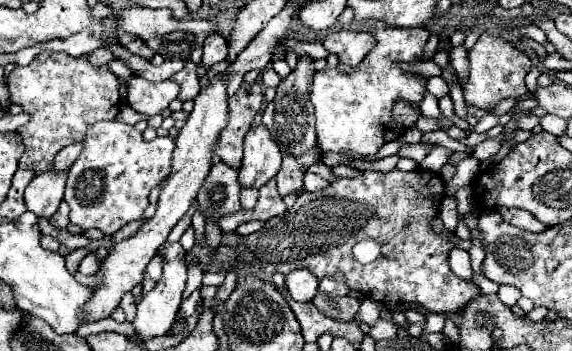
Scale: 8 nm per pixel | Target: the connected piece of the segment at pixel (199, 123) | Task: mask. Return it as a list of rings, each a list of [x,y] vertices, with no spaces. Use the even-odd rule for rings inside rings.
[[[223,80],[211,82],[205,90],[201,90],[195,98],[195,108],[189,114],[185,126],[181,128],[177,140],[175,140],[175,152],[171,160],[171,172],[167,180],[161,186],[159,192],[159,202],[157,202],[157,212],[151,220],[141,224],[141,228],[131,236],[121,242],[115,242],[107,254],[107,258],[99,264],[99,272],[103,274],[103,280],[93,288],[93,300],[85,304],[85,322],[97,322],[113,314],[113,310],[119,306],[119,300],[125,292],[131,292],[137,284],[143,282],[145,268],[149,260],[157,254],[159,246],[167,240],[171,228],[185,216],[189,210],[191,202],[195,200],[199,188],[203,186],[209,168],[211,168],[211,156],[213,156],[213,146],[219,138],[219,132],[227,124],[227,84]]]

